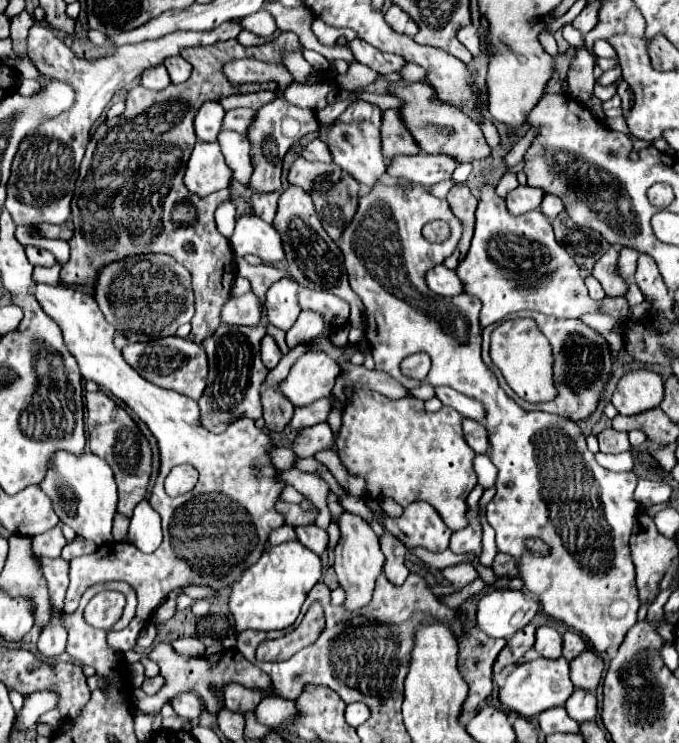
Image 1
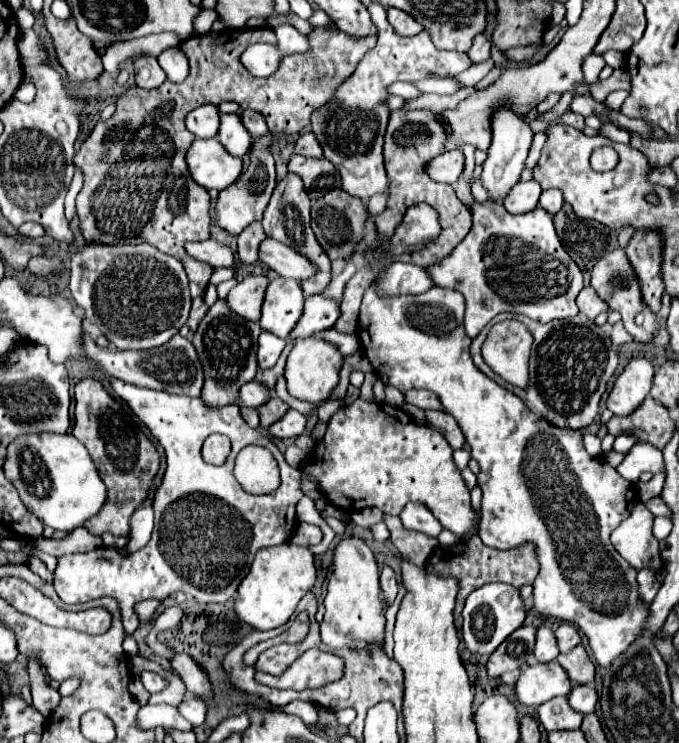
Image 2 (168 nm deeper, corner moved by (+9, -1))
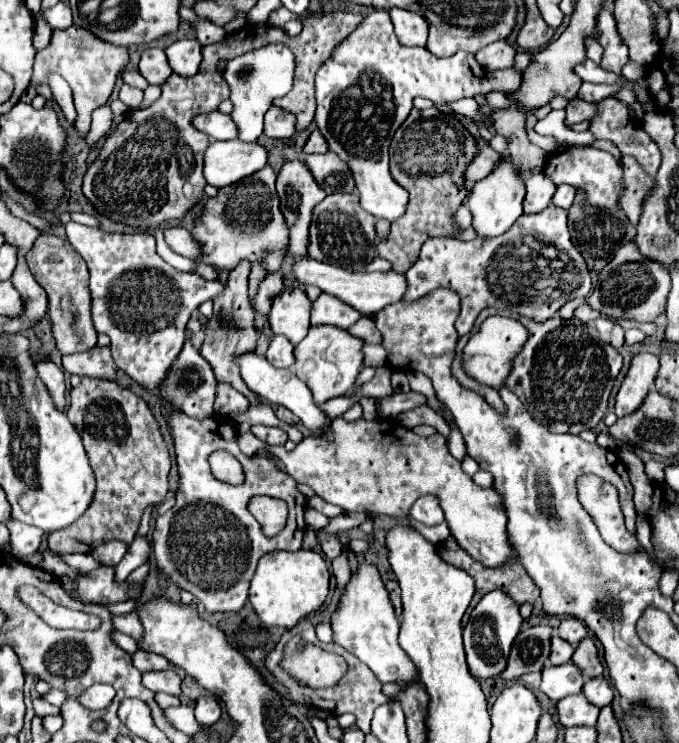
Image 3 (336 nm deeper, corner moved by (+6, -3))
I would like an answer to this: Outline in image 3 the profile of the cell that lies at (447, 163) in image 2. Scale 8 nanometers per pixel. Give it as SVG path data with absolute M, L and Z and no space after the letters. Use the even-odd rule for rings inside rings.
M478 140L478 152L472 158L472 162L466 166L464 170L464 180L468 184L474 184L478 180L482 180L484 176L488 176L488 172L496 166L496 162L500 160L500 154L496 154L492 148L488 148L482 140Z

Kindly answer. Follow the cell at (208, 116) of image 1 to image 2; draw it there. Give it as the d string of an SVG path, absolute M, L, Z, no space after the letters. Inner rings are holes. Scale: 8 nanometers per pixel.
M201 106L187 116L187 130L197 138L213 138L219 128L219 110L217 106Z

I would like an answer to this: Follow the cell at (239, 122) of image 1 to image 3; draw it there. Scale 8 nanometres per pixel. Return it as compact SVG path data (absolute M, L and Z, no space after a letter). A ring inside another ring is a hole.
M272 106L264 116L264 134L268 138L290 138L294 134L294 116Z

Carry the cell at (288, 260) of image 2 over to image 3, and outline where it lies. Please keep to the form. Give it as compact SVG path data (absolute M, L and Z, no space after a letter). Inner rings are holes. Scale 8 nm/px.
M310 256L294 262L292 264L292 274L296 276L296 280L302 286L314 284L322 292L340 298L342 302L346 302L352 308L356 308L360 314L368 314L368 316L374 316L382 308L400 302L404 298L406 290L408 290L406 276L404 274L396 274L394 270L388 270L388 272L372 272L372 274L368 274L368 272L350 272L350 270L340 268L340 266L332 266L332 264L326 264L326 262L318 262L318 260L310 258Z

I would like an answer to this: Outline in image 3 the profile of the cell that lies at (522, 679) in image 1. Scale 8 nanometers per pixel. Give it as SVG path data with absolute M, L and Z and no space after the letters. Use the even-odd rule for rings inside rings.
M572 662L562 666L546 666L542 670L540 690L552 700L558 702L564 696L582 692L582 674L572 666Z

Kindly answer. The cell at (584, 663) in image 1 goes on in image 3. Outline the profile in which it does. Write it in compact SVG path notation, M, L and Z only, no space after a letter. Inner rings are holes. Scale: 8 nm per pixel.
M584 638L578 644L576 652L572 654L572 662L580 668L584 678L598 678L604 672L604 666L602 666L602 662L598 658L598 650L596 650L596 646L594 646L594 642L590 638Z

